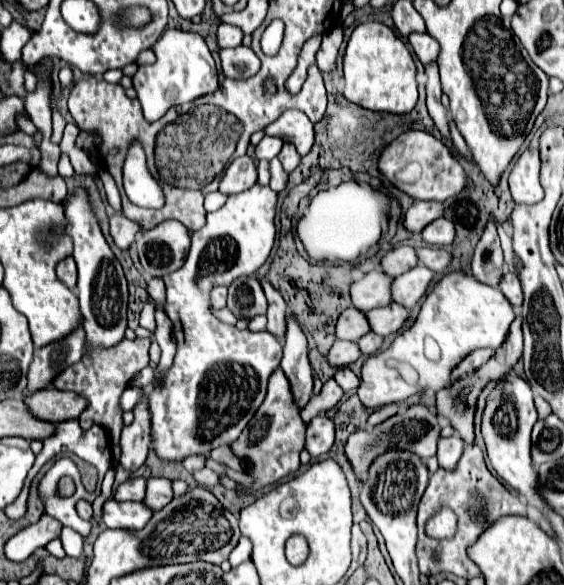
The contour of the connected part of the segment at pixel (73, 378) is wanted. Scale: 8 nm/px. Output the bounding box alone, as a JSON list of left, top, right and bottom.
[52,337,150,445]

